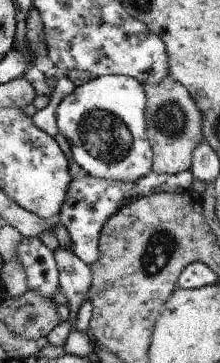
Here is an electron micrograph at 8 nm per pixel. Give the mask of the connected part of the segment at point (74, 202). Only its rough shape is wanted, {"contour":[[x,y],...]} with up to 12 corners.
{"contour":[[81,170],[57,221],[88,265],[103,225],[140,196],[192,192],[190,170],[133,182]]}

